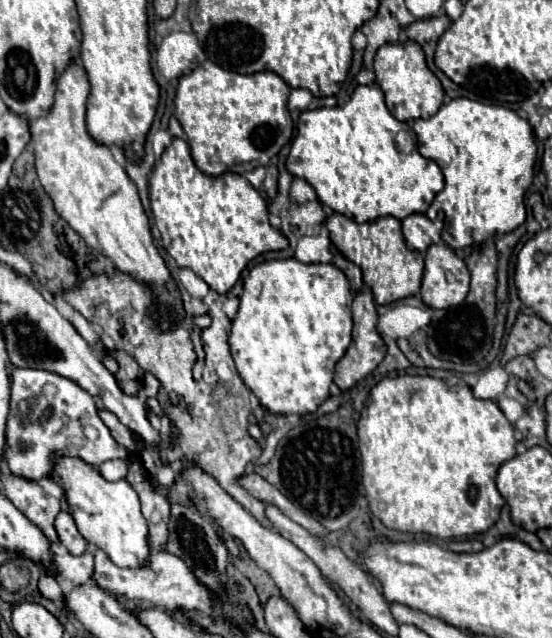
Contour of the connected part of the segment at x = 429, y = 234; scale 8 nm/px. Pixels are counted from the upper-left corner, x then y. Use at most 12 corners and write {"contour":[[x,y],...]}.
{"contour":[[426,214],[404,218],[402,232],[410,250],[426,252],[442,240]]}

